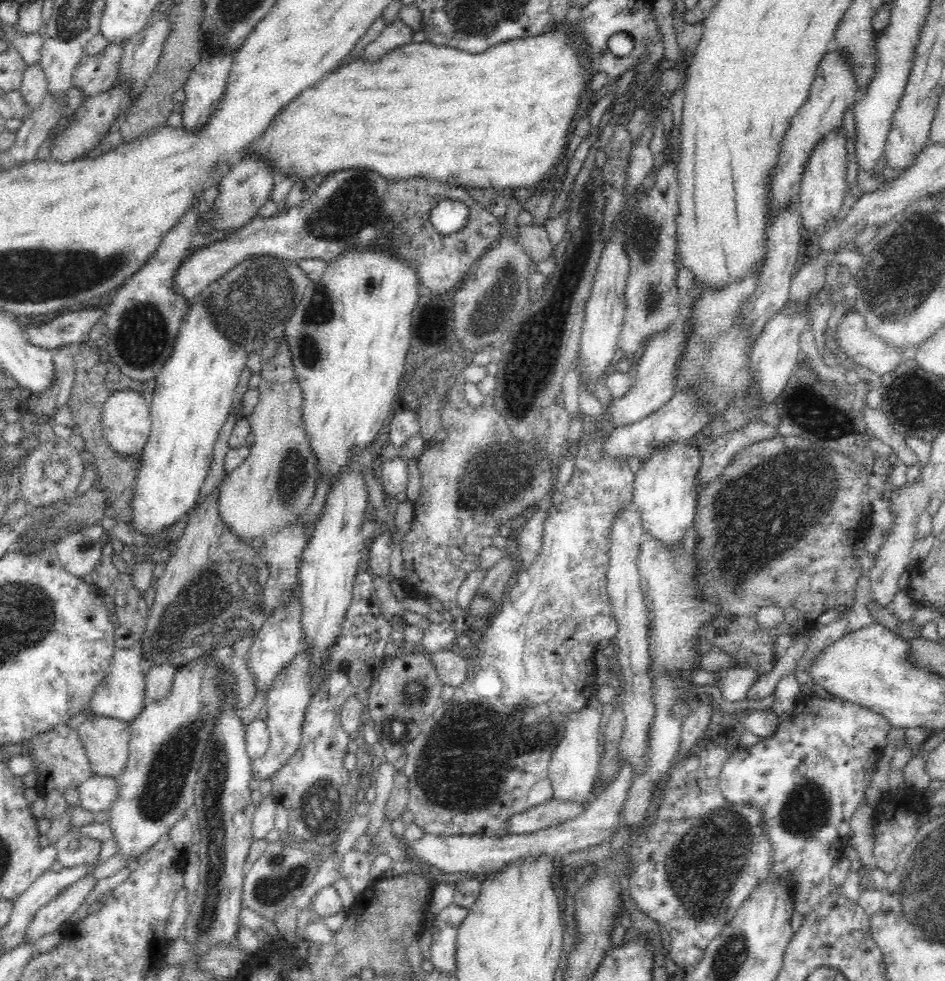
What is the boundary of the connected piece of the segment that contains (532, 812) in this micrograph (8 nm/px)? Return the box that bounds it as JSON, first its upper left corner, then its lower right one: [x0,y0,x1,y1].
[508,799,589,834]

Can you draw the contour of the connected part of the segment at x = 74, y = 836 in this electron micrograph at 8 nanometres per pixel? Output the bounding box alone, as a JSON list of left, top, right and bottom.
[54,830,101,868]

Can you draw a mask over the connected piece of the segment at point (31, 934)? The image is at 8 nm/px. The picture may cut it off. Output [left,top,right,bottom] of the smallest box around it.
[25,873,95,944]

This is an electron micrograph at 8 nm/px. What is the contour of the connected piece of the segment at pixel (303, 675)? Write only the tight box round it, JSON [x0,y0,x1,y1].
[251,649,313,779]

